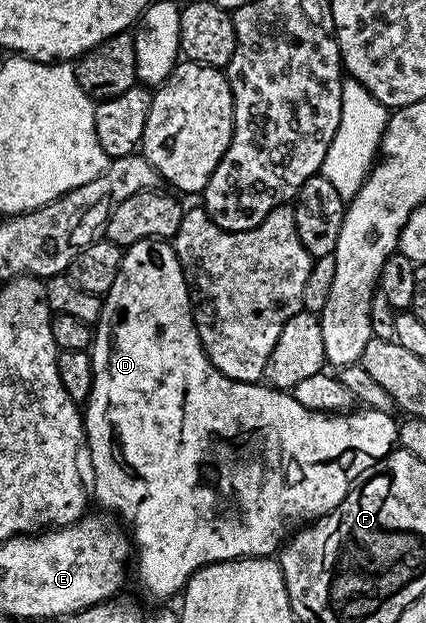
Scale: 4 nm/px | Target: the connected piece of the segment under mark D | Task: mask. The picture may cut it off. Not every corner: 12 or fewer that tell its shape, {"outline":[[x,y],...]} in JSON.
{"outline":[[170,240],[88,351],[92,496],[158,600],[399,443],[211,368]]}

